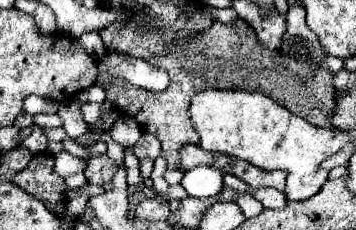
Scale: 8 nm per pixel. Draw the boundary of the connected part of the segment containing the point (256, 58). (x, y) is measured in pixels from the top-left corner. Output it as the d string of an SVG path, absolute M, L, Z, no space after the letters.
M237 19L231 25L221 21L213 21L211 29L203 35L191 37L183 43L173 43L167 53L155 55L153 65L163 65L169 73L169 87L161 93L147 91L125 83L123 79L113 79L113 83L105 85L107 99L115 103L115 107L131 117L139 119L139 125L145 133L157 135L161 141L161 155L167 161L167 169L177 169L179 151L185 143L199 143L199 135L191 127L189 119L189 103L193 95L205 89L243 89L243 91L259 91L269 95L279 105L289 109L293 115L303 117L315 127L335 129L331 125L331 113L337 105L337 91L333 87L333 73L329 69L317 71L317 79L301 79L291 71L285 71L279 63L277 51L265 51L255 39L253 27Z

